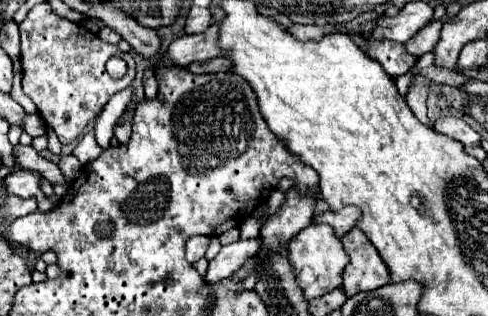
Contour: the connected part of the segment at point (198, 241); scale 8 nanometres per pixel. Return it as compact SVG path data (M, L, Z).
M206 235L190 237L190 239L186 241L186 259L188 259L190 263L196 263L200 257L204 257L206 247L208 247L208 241L210 241L210 237L206 237Z

